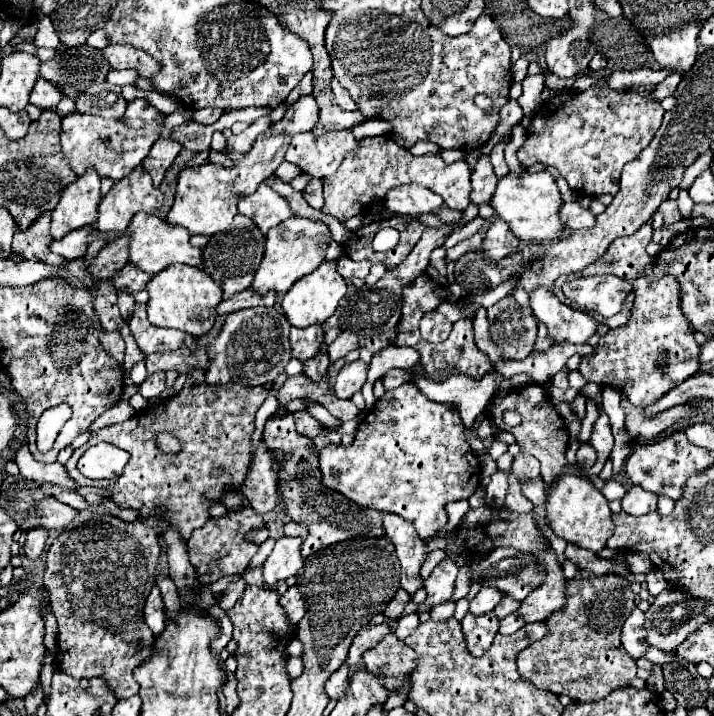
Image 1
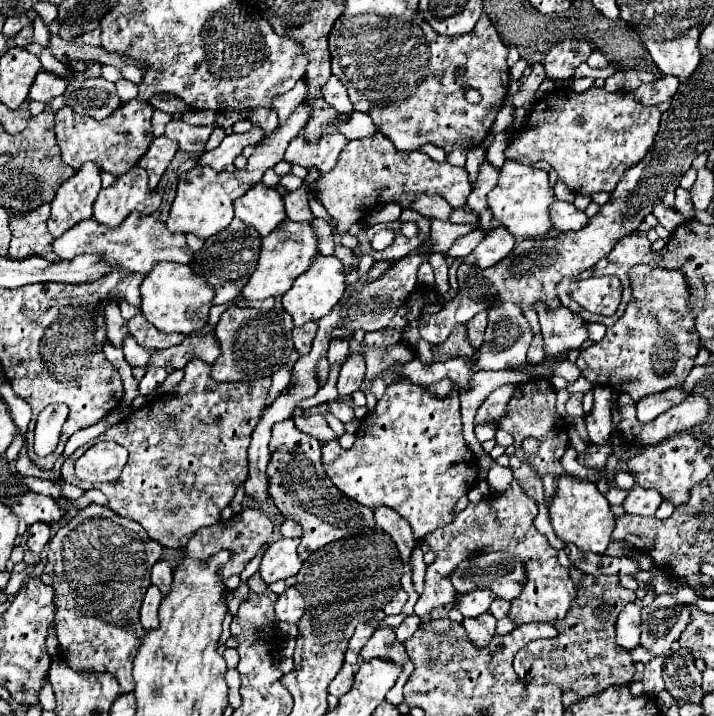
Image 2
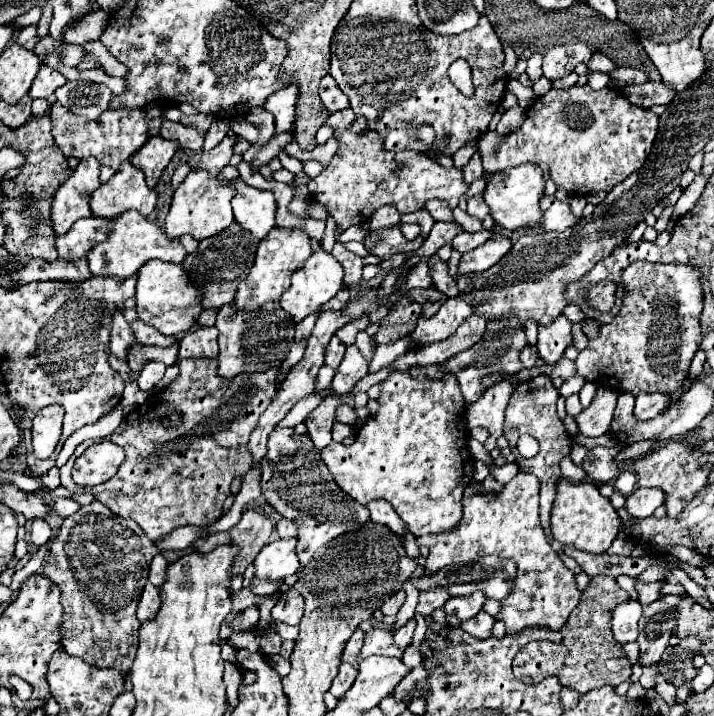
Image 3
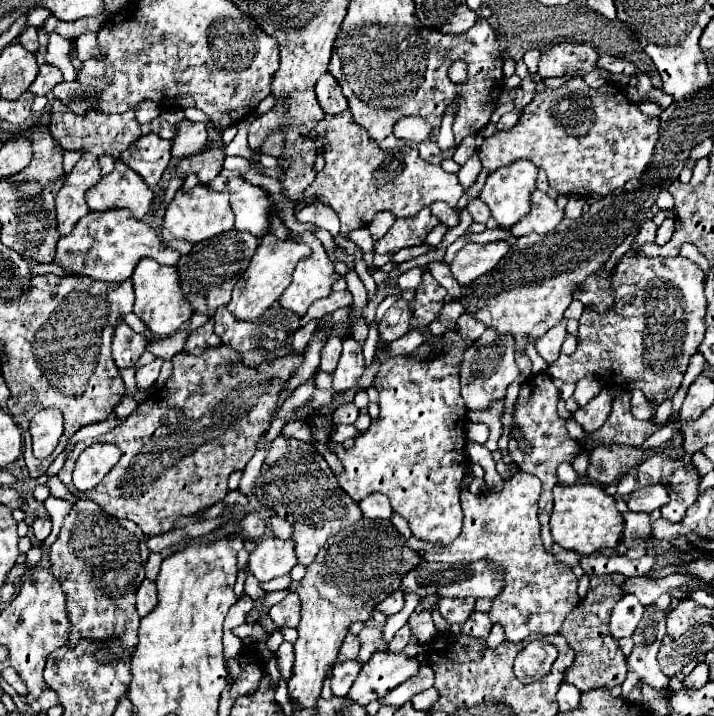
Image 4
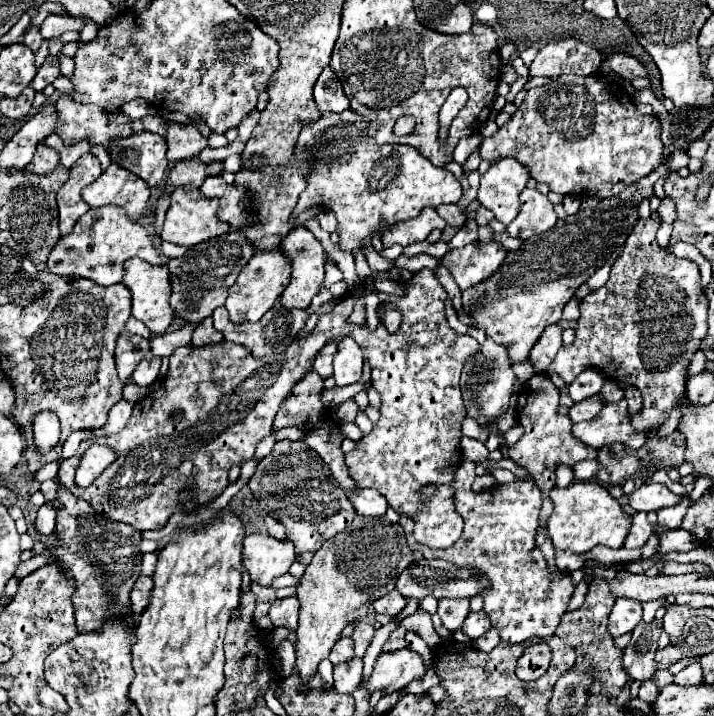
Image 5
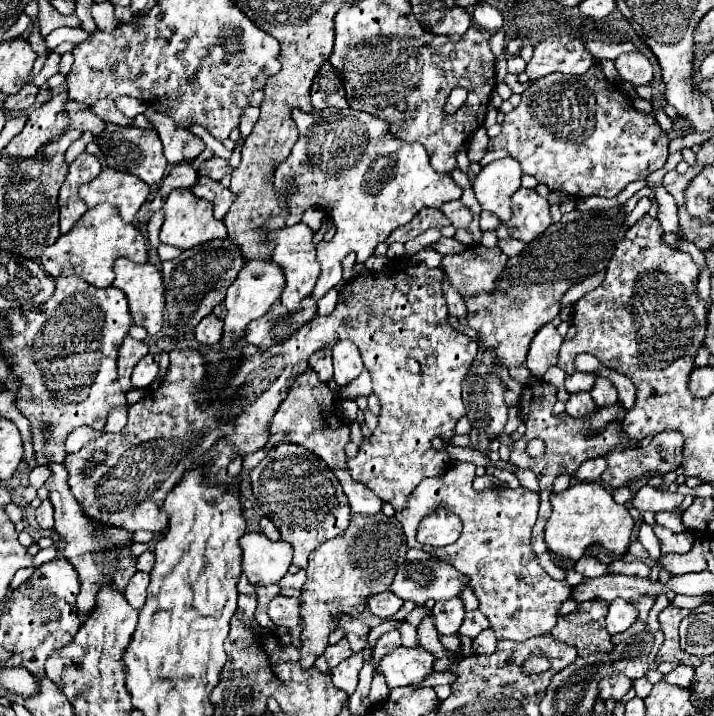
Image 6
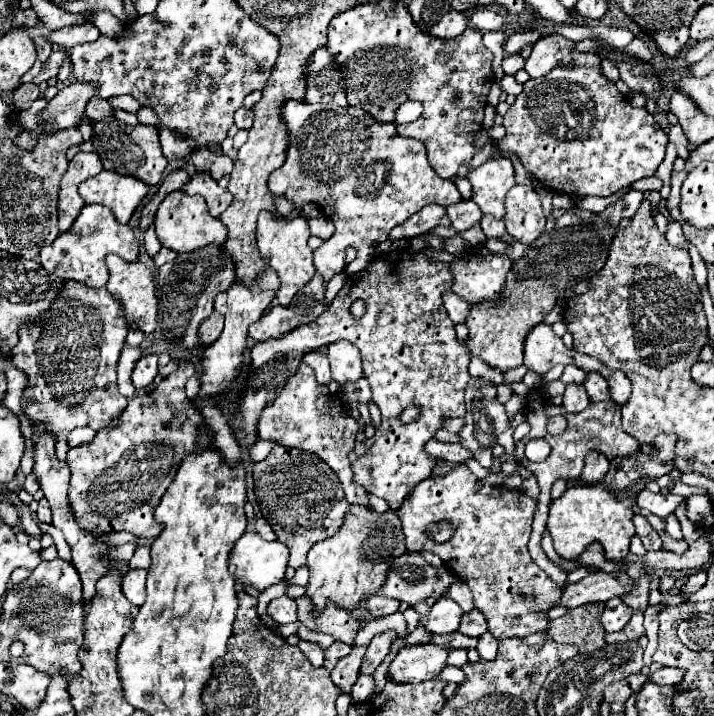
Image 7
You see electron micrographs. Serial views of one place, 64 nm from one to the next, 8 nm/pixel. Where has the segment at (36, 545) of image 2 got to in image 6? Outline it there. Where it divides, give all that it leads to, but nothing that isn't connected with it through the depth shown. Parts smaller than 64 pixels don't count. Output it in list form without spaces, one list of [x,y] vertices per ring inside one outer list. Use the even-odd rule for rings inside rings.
[[[42,500],[42,504],[36,508],[36,520],[38,520],[38,526],[40,528],[52,528],[54,526],[50,500]]]

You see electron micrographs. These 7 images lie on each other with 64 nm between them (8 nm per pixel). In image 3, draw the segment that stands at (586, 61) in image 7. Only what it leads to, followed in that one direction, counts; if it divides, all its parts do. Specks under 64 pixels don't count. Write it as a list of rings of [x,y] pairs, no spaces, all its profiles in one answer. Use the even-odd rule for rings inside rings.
[[[574,84],[564,90],[550,88],[544,96],[538,96],[528,106],[526,120],[518,130],[506,136],[500,136],[498,132],[486,132],[480,138],[478,150],[482,156],[484,170],[488,174],[518,166],[522,162],[544,162],[550,168],[550,178],[556,182],[558,188],[566,190],[568,194],[588,196],[594,192],[610,192],[632,172],[640,170],[652,150],[656,132],[658,132],[658,116],[654,116],[652,112],[640,106],[630,104],[624,92],[612,86],[606,86],[602,90],[592,90],[588,84],[584,86]]]

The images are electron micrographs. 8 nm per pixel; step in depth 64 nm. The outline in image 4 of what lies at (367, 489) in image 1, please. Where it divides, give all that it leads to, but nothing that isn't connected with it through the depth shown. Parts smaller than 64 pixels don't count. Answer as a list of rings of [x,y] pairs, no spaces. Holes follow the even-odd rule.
[[[448,330],[440,336],[430,336],[424,346],[432,348],[432,356],[422,360],[410,354],[390,356],[378,362],[378,374],[374,378],[374,386],[380,392],[380,416],[372,420],[368,432],[356,438],[352,448],[342,448],[342,444],[332,444],[332,452],[344,464],[344,476],[338,478],[340,486],[350,494],[352,500],[362,500],[370,492],[386,494],[392,510],[404,516],[410,524],[410,530],[416,538],[446,546],[456,540],[462,530],[462,508],[460,508],[460,480],[468,472],[466,458],[466,436],[464,424],[468,420],[468,410],[464,408],[464,400],[460,396],[460,364],[466,348],[470,346],[458,330]]]

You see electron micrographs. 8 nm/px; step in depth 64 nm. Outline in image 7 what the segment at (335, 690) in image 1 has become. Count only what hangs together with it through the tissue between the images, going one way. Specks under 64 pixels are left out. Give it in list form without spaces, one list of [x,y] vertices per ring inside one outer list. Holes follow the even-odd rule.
[[[354,648],[348,656],[340,658],[332,670],[332,682],[344,690],[344,692],[350,692],[352,684],[356,682],[358,678],[358,670],[360,670],[360,660],[364,656],[364,648]]]

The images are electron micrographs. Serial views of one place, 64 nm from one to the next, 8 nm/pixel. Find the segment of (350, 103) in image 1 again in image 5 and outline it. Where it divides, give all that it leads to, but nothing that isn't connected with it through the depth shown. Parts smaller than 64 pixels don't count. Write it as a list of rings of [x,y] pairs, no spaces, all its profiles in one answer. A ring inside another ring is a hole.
[[[330,66],[324,68],[314,86],[314,102],[320,112],[344,112],[348,108],[348,98],[342,92],[342,84]]]

